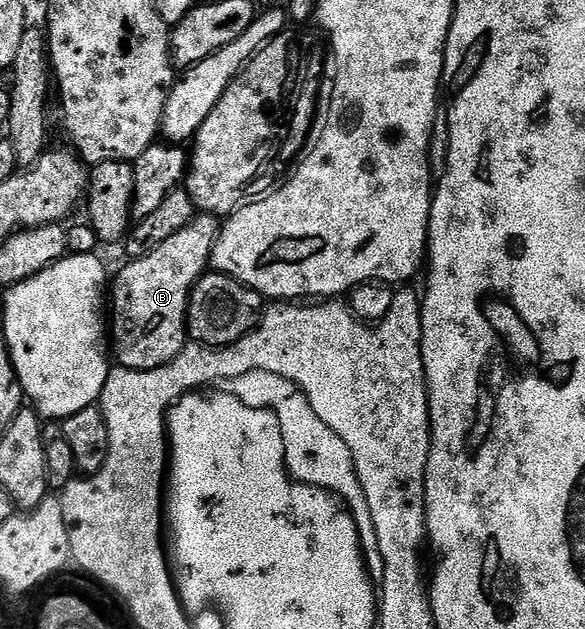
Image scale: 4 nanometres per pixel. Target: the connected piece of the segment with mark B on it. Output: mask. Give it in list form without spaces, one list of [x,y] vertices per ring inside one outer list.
[[[207,214],[197,215],[191,224],[182,226],[182,230],[178,230],[178,234],[173,234],[172,237],[166,238],[166,242],[162,242],[162,246],[154,246],[154,250],[150,250],[150,254],[146,254],[137,260],[129,259],[127,261],[128,265],[117,274],[116,281],[114,281],[113,284],[111,281],[110,296],[112,292],[112,324],[110,320],[110,352],[114,357],[115,363],[119,365],[119,367],[138,370],[139,372],[161,368],[170,363],[170,361],[172,361],[186,346],[186,333],[188,331],[188,299],[190,298],[194,285],[200,281],[200,277],[203,276],[205,272],[209,271],[210,261],[212,259],[212,248],[216,244],[216,238],[220,234],[221,227],[221,221],[217,219],[217,217],[209,216]]]

